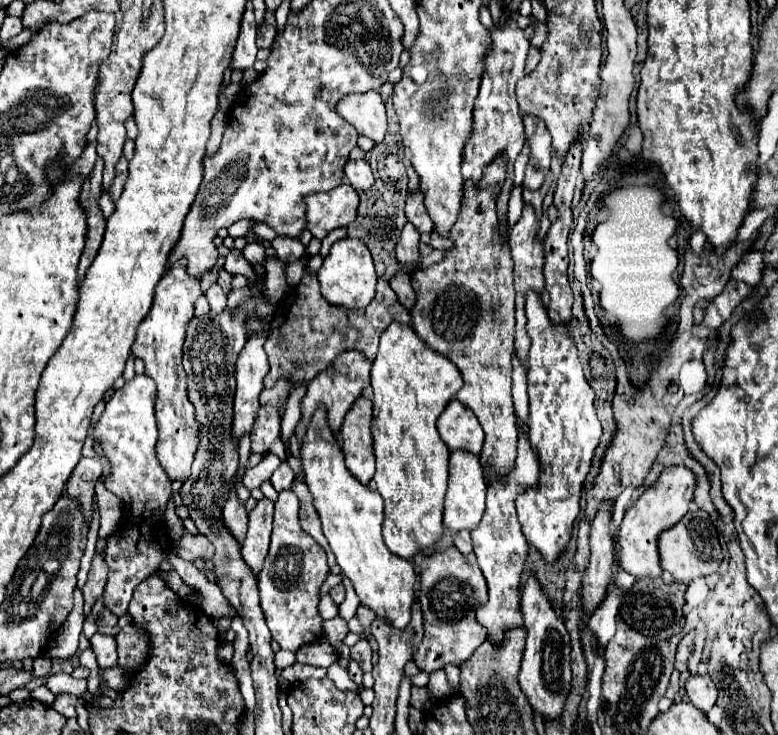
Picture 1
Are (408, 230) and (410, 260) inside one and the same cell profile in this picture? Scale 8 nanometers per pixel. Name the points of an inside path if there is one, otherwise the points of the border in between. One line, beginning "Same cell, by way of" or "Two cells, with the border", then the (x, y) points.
Same cell, by way of (408, 245)

